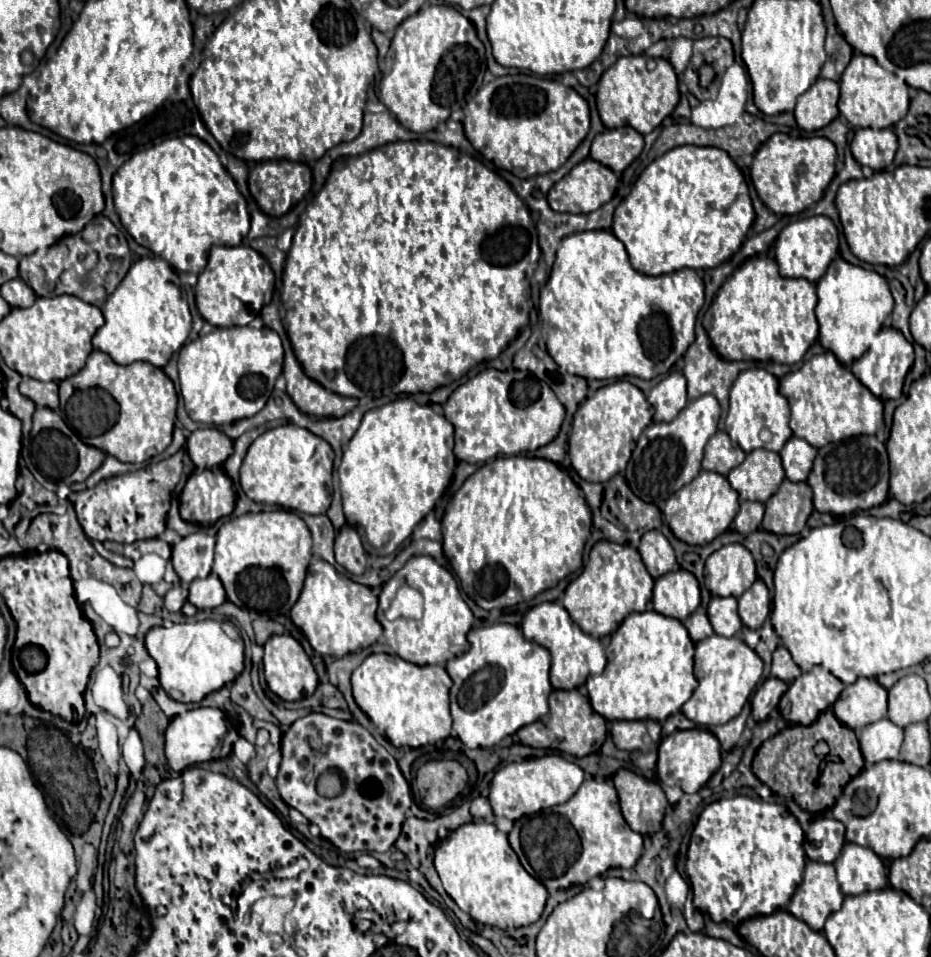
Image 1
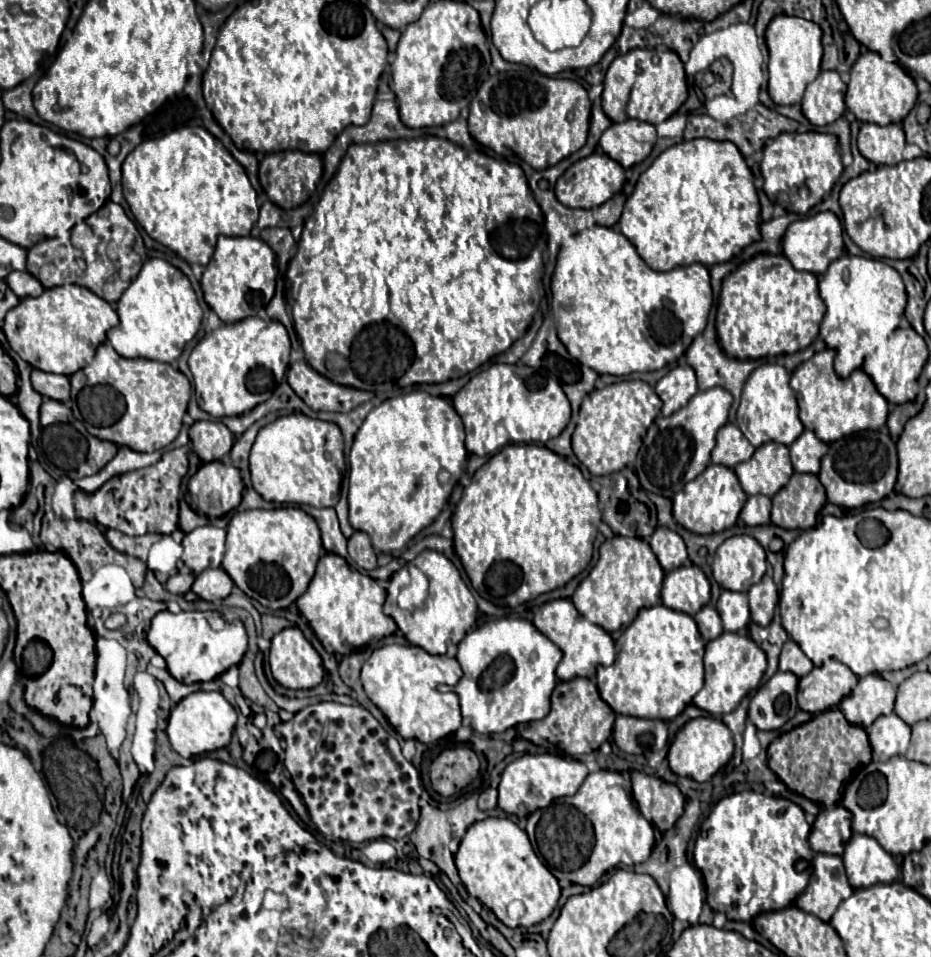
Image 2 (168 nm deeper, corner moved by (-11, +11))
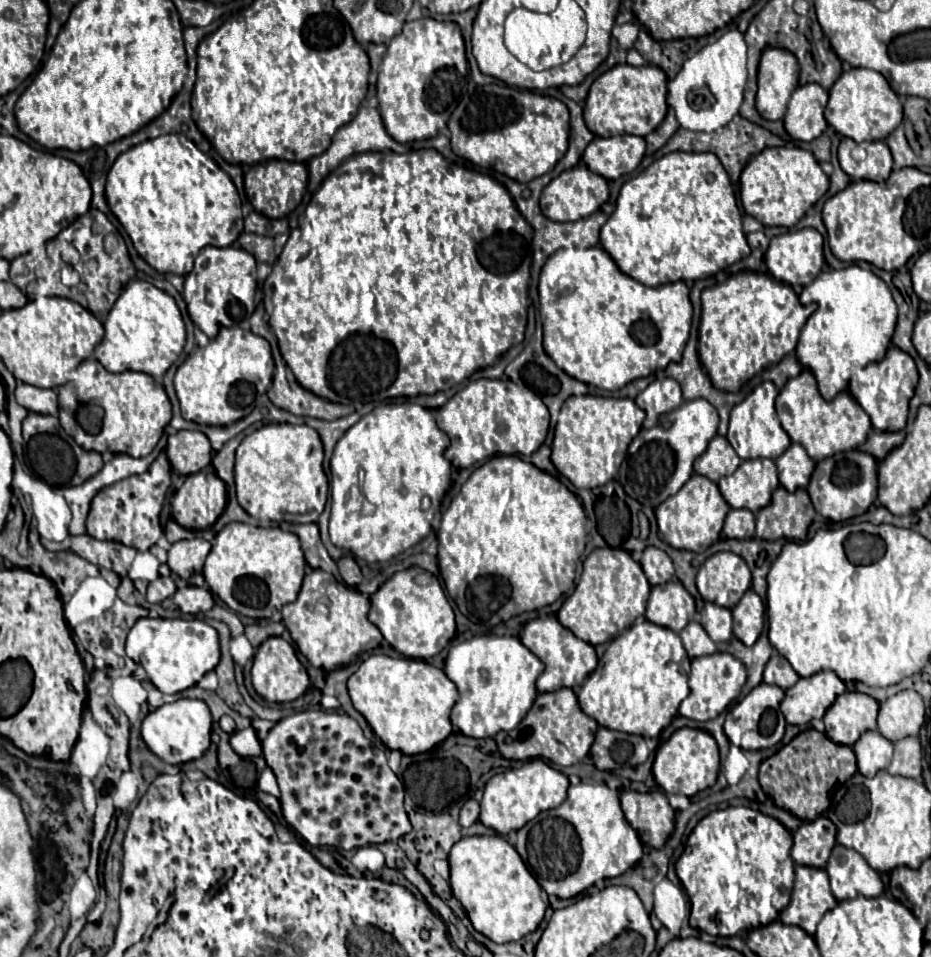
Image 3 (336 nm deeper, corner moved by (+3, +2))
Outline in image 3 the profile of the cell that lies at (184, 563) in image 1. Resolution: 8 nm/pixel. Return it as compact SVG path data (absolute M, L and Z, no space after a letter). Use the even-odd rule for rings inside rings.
M192 538L192 540L180 540L174 542L168 550L168 566L174 574L188 580L190 576L202 572L204 560L210 552L210 542L204 538Z

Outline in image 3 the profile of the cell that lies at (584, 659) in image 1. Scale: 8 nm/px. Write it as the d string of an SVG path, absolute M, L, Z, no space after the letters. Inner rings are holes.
M546 616L546 618L534 618L524 626L524 632L520 636L522 644L536 654L542 662L544 662L544 672L540 674L540 678L536 680L536 688L538 692L550 692L550 690L558 690L558 688L572 688L576 684L582 684L586 680L588 674L594 672L596 664L598 664L598 656L592 644L580 640L578 636L574 636L568 628L564 628L556 616Z

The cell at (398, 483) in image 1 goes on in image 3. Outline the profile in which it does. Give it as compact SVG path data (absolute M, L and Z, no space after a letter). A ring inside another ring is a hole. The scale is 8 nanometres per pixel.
M384 404L374 408L370 414L362 416L340 440L334 448L330 460L330 476L332 476L332 514L330 514L330 540L334 546L352 552L356 558L368 562L386 562L396 554L408 550L416 542L420 542L432 528L432 518L440 508L442 496L450 486L452 466L444 458L444 450L450 444L446 434L436 426L436 420L430 410L412 404ZM358 472L366 472L366 496L358 482ZM368 498L376 506L374 514L362 514L362 502Z

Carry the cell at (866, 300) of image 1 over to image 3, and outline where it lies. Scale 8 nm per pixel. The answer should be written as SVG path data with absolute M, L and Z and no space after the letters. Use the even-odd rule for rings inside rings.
M856 264L846 266L842 270L830 268L828 272L820 272L818 278L814 278L814 282L810 282L810 286L802 290L800 302L804 306L814 304L816 310L810 314L808 322L804 324L800 332L800 340L796 346L798 362L816 376L822 398L830 400L838 392L848 391L850 380L856 372L862 372L870 362L882 360L882 354L886 354L890 346L890 338L894 334L894 326L896 326L896 302L882 278L878 278L874 272L864 270Z

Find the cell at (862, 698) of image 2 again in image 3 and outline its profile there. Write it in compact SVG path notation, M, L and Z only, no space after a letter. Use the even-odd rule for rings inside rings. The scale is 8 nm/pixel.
M846 692L834 700L824 714L826 734L838 744L852 746L862 732L877 730L879 705L862 692Z

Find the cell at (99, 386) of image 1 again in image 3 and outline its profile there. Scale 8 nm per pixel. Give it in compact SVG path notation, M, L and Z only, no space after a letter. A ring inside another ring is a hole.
M96 358L78 366L78 378L58 388L60 424L84 448L94 452L148 456L172 418L172 404L164 386L144 372L108 372Z

